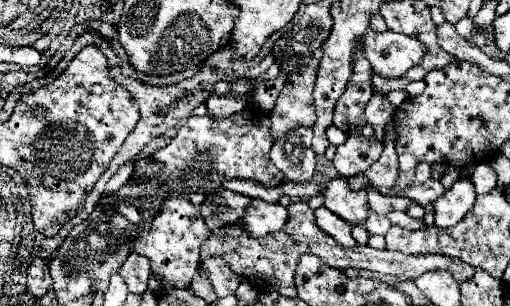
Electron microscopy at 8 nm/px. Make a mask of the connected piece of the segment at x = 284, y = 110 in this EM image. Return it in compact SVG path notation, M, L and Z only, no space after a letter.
M307 66L297 76L289 76L275 108L271 110L271 136L279 140L289 130L299 126L313 128L317 116L313 106L313 88L317 80L319 66Z

